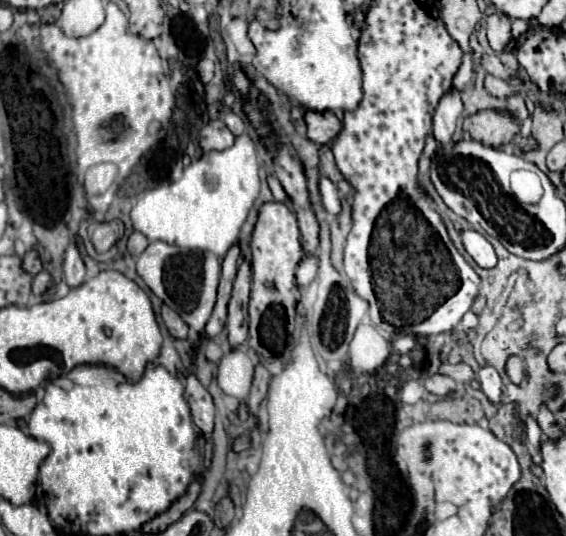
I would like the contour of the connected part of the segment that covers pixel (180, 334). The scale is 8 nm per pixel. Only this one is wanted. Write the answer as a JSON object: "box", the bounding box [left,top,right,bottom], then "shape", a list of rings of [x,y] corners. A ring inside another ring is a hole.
{"box":[161,304,189,338],"shape":[[[167,304],[161,306],[161,316],[163,316],[163,322],[167,326],[167,330],[171,332],[171,336],[175,338],[187,338],[189,336],[189,330],[187,330],[187,324],[179,318],[179,314],[175,314],[175,310],[171,310]]]}

